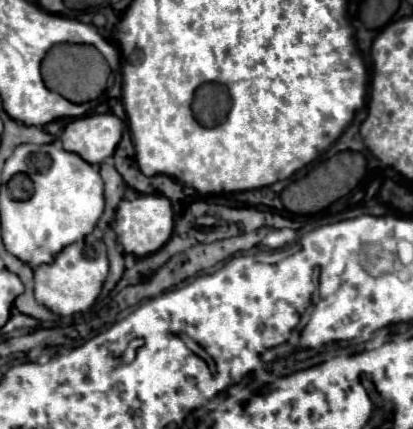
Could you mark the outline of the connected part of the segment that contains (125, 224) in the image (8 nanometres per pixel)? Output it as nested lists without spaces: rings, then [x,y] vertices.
[[[139,195],[131,201],[123,199],[117,207],[113,231],[117,233],[117,241],[123,245],[125,253],[133,253],[139,257],[155,253],[169,241],[173,233],[173,211],[169,199],[165,199],[163,195]]]

